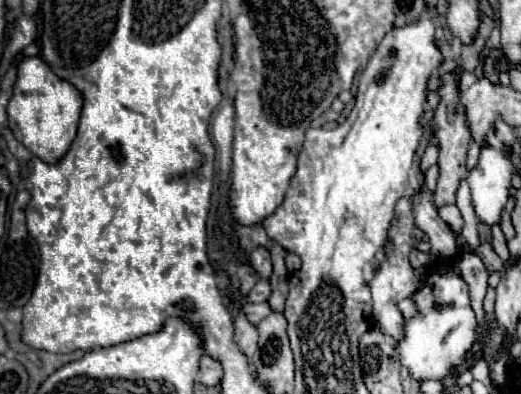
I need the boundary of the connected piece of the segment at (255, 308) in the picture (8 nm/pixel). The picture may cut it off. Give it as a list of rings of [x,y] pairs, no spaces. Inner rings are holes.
[[[245,303],[245,305],[241,305],[241,307],[237,309],[237,313],[245,313],[247,321],[253,323],[253,325],[257,325],[261,319],[265,319],[265,317],[271,313],[271,309],[269,309],[267,303],[259,303],[259,305]]]

